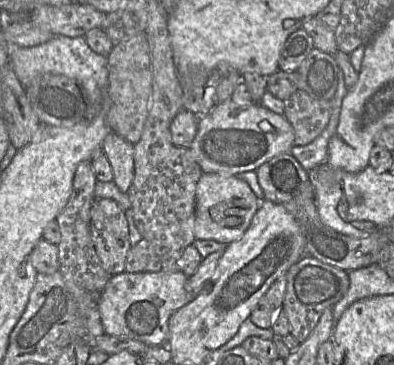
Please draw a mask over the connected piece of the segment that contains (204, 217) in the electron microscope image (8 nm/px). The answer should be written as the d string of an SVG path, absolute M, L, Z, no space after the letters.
M202 173L196 186L195 239L214 240L224 245L237 241L248 229L259 204L249 185L237 176Z

